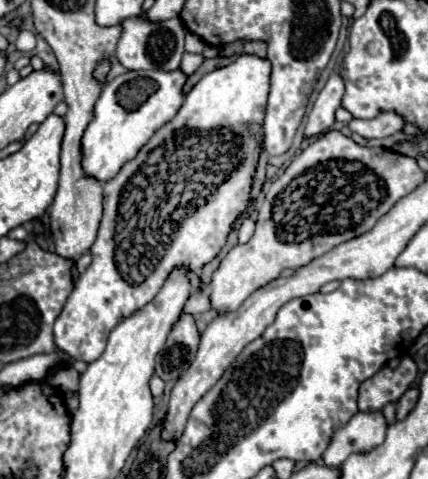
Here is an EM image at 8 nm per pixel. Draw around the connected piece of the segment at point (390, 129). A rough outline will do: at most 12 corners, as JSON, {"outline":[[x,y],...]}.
{"outline":[[398,112],[372,120],[352,120],[348,128],[362,138],[388,138],[404,128]]}

